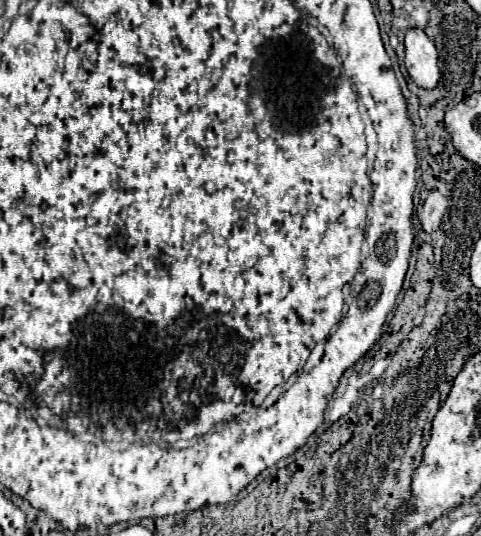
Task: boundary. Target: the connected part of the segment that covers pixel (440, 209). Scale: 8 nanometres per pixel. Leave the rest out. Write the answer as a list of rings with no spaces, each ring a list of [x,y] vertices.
[[[432,191],[426,197],[426,201],[422,205],[422,211],[420,211],[420,223],[422,223],[422,229],[426,233],[432,233],[440,227],[442,217],[446,213],[446,207],[448,207],[448,201],[440,191]]]

